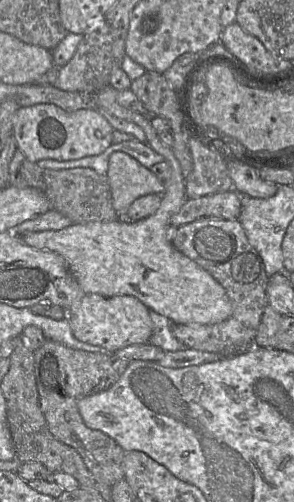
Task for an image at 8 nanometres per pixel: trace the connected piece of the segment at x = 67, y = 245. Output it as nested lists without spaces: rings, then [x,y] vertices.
[[[111,84],[106,85],[94,93],[95,107],[104,108],[114,116],[140,126],[146,135],[148,146],[162,155],[170,165],[171,173],[169,178],[164,181],[165,190],[161,195],[158,210],[153,215],[135,222],[116,220],[112,222],[77,223],[61,230],[26,232],[18,235],[24,243],[31,247],[51,251],[62,256],[69,271],[86,294],[99,294],[106,297],[117,295],[133,296],[150,310],[167,317],[173,324],[212,325],[220,323],[229,318],[232,312],[232,305],[225,289],[211,274],[177,250],[167,238],[167,230],[171,225],[171,216],[177,213],[188,199],[180,163],[175,157],[172,148],[164,145],[158,133],[153,129],[150,123],[151,115],[146,116],[120,105],[116,98],[118,92]]]

